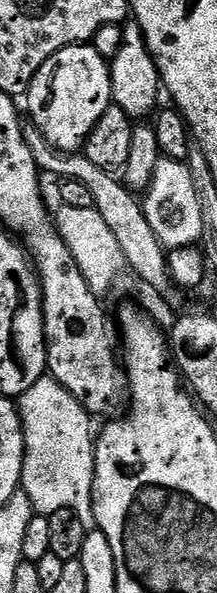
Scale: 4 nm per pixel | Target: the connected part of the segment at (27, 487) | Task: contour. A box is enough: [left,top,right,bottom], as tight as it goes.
[17,376,95,528]

